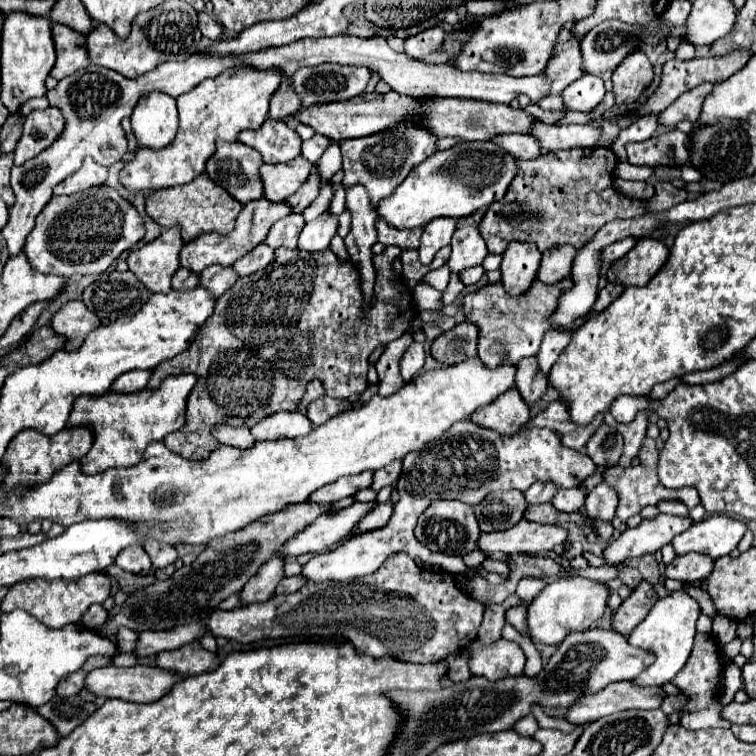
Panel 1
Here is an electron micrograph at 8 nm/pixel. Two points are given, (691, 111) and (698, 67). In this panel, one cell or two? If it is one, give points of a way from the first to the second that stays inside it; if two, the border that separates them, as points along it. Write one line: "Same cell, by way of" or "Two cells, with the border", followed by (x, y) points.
Two cells, with the border (658, 115), (664, 112), (665, 108), (670, 106), (681, 94), (705, 82), (715, 83)

